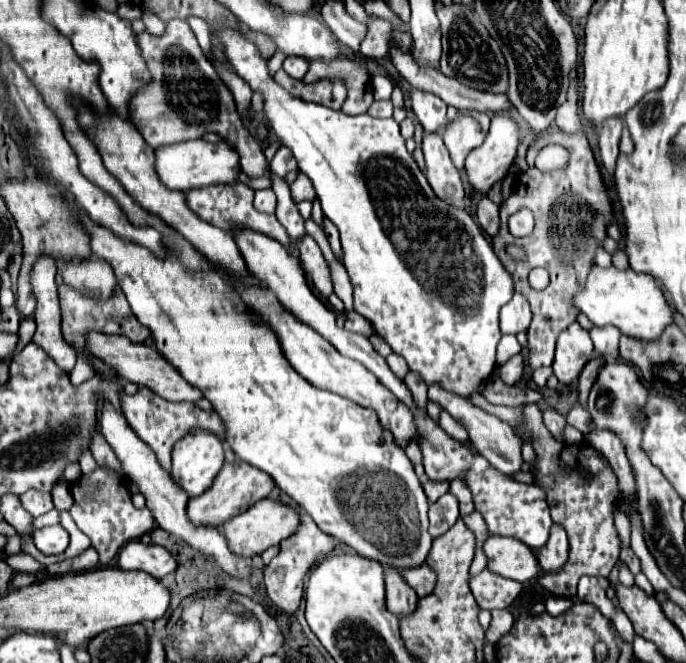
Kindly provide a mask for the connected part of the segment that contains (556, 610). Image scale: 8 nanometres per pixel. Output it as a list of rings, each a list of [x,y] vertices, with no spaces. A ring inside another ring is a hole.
[[[551,595],[547,601],[545,601],[545,607],[547,607],[547,613],[551,613],[551,615],[561,615],[561,613],[565,613],[569,607],[573,607],[573,601],[571,599],[567,599],[567,597],[555,597],[555,595]]]

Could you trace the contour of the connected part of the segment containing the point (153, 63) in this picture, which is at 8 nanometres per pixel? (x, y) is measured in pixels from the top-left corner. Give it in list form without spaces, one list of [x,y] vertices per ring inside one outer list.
[[[173,19],[171,23],[167,23],[167,31],[163,37],[143,33],[137,43],[153,75],[153,81],[143,87],[131,101],[131,121],[145,137],[145,141],[153,149],[157,149],[159,145],[199,139],[207,131],[211,131],[225,139],[229,145],[233,145],[233,149],[241,157],[243,173],[253,177],[265,177],[267,159],[263,155],[263,149],[249,133],[249,129],[241,123],[233,93],[219,79],[217,71],[203,55],[189,23]]]

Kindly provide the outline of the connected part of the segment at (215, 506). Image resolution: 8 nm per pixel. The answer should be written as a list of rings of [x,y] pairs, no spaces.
[[[237,461],[235,465],[225,463],[223,469],[217,473],[215,483],[207,491],[203,491],[203,495],[199,495],[195,499],[189,499],[187,517],[195,525],[217,527],[217,525],[225,523],[227,519],[231,519],[231,517],[235,517],[239,513],[245,513],[259,499],[265,499],[273,491],[273,487],[275,487],[273,479],[267,473],[259,471],[257,467],[251,467],[245,461]]]

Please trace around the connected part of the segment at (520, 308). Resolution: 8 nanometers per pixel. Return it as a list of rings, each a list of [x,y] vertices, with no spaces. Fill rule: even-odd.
[[[515,293],[513,299],[501,309],[501,333],[517,335],[521,331],[527,331],[529,323],[531,323],[529,303],[521,293]]]

